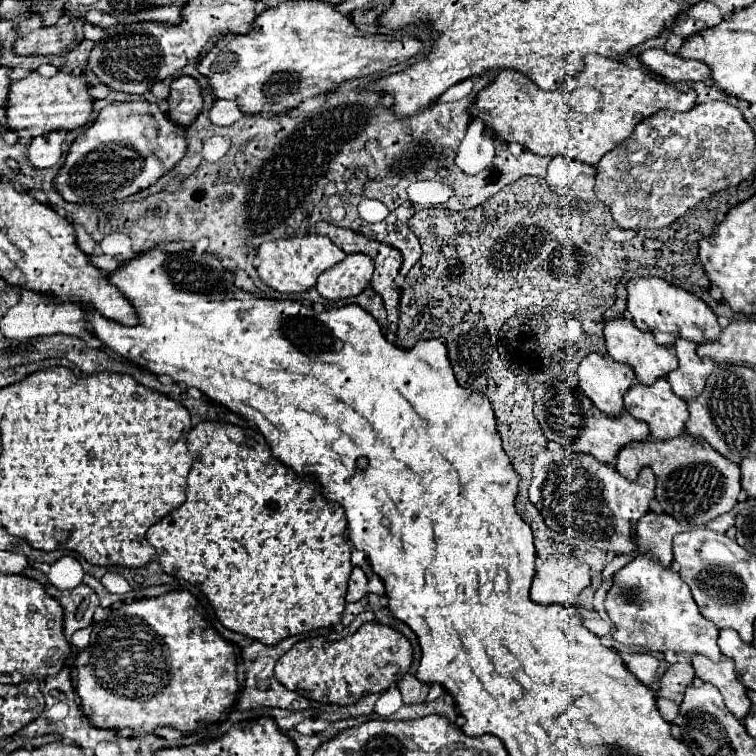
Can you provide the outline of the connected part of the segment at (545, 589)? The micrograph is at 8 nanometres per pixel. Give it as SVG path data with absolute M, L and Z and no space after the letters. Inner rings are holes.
M551 555L537 565L531 599L539 605L561 603L573 607L579 593L589 587L589 567L571 555Z

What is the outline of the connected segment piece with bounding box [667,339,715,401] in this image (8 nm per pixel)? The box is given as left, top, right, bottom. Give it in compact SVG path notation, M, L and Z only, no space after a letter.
M677 339L675 343L675 353L679 359L679 369L667 375L667 381L671 383L673 393L677 393L681 399L693 399L701 395L707 377L711 375L715 363L709 359L701 359L695 353L697 345L685 339Z

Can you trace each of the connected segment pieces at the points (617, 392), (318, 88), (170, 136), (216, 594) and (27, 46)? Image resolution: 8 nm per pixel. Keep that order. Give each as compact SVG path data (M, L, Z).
M589 353L581 361L577 379L583 393L605 417L617 417L623 411L623 395L637 381L629 365L599 353Z
M285 1L257 15L253 21L253 31L245 35L223 35L223 39L213 45L205 57L201 57L197 69L209 79L215 99L235 101L245 115L279 115L297 107L305 97L333 91L345 79L387 71L389 67L415 57L421 49L421 43L415 39L391 43L391 39L383 35L363 35L347 15L335 11L335 5L323 1Z
M111 103L103 107L95 123L71 143L65 163L53 179L53 187L69 203L101 205L125 199L157 183L159 177L183 159L185 151L185 129L161 113L155 103Z
M203 421L191 429L191 433L187 437L187 447L193 455L193 467L187 475L187 501L173 513L165 515L159 523L149 527L149 531L147 531L147 541L155 547L157 559L159 559L159 565L163 567L163 571L167 575L173 575L175 579L183 579L183 581L199 587L205 593L205 597L209 599L209 603L213 605L217 619L223 623L223 627L227 627L235 633L241 633L241 635L249 635L251 639L257 639L263 645L273 647L287 637L309 633L309 631L315 631L321 627L329 629L335 623L339 623L343 609L345 609L347 581L353 571L351 543L347 539L347 521L345 521L343 509L337 503L325 501L321 497L319 485L313 479L309 479L309 477L303 479L303 477L295 475L295 471L291 467L287 467L285 463L275 459L271 455L271 449L269 449L265 437L255 429L241 429L241 427L235 427L229 423Z
M31 15L23 21L19 21L17 25L17 41L13 43L13 51L17 55L63 55L69 49L73 49L75 45L81 43L83 39L83 19L73 19L67 21L63 25L53 25L53 27L45 27L43 19L39 19L39 15Z

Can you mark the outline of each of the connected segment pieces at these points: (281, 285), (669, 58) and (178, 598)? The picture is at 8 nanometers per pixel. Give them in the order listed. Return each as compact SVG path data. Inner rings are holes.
M305 235L305 237L287 237L277 241L265 241L259 247L259 267L257 273L265 285L279 293L303 293L315 287L317 277L329 267L337 265L347 255L323 235Z
M645 49L639 53L639 63L655 75L677 83L677 81L709 81L709 67L701 61L681 59L677 55L669 55L663 49Z
M171 591L171 593L161 595L161 597L139 599L139 601L133 601L133 603L125 603L117 609L113 607L111 615L105 623L95 623L91 627L91 643L89 643L87 649L79 651L75 667L77 667L77 693L81 697L81 709L93 721L93 725L99 727L99 729L119 731L119 729L129 727L137 733L153 733L157 727L171 727L171 729L177 729L181 733L193 733L199 727L215 723L219 719L219 715L233 705L233 701L237 697L237 691L239 691L237 659L235 659L235 653L233 653L233 645L227 643L219 633L215 633L213 625L208 623L204 608L189 591Z

